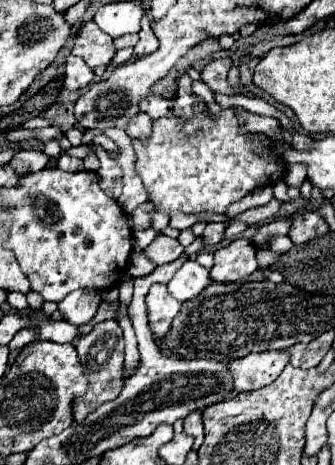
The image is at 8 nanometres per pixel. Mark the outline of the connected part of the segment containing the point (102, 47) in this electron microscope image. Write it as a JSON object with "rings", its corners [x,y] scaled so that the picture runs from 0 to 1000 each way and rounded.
{"rings":[[[278,43],[254,47],[230,73],[218,116],[242,120],[260,142],[290,146],[301,138],[325,138],[343,103],[337,103],[337,82],[325,73],[307,73]]]}

